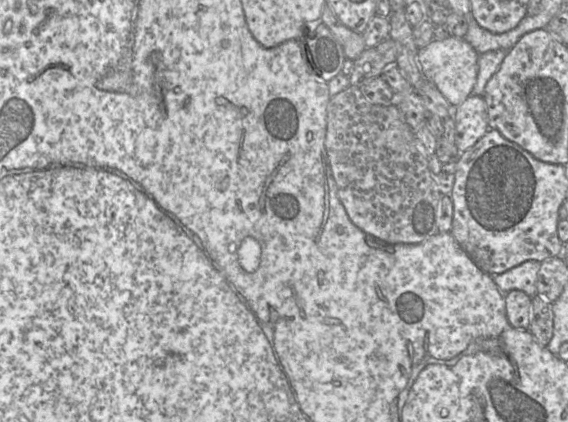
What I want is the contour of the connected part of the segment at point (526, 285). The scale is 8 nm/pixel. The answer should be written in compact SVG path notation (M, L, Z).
M526 261L504 273L492 276L492 281L502 293L511 290L520 290L528 296L534 297L537 293L537 275L541 262Z

